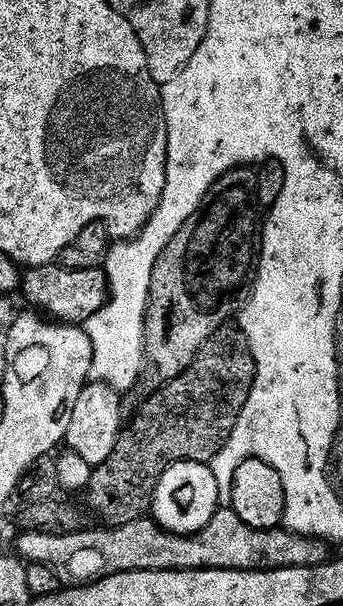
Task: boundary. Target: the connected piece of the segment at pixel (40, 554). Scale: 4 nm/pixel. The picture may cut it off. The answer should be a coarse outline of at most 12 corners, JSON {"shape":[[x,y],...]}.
{"shape":[[229,507],[189,537],[153,519],[23,532],[63,586],[149,569],[325,565],[327,542]]}

